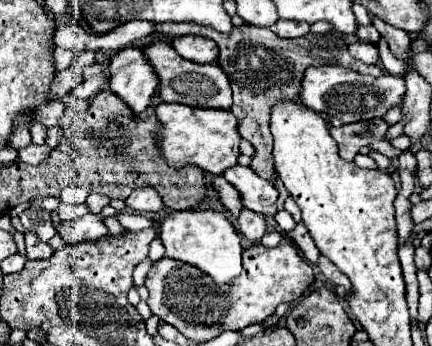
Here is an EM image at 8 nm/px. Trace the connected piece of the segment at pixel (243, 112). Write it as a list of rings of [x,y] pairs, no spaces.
[[[179,22],[179,24],[157,24],[159,30],[167,36],[185,36],[185,34],[199,34],[207,36],[217,42],[219,46],[219,60],[227,66],[221,66],[225,74],[229,76],[231,88],[233,88],[233,108],[239,122],[239,134],[249,140],[255,148],[255,154],[251,158],[251,168],[257,176],[263,180],[269,180],[275,184],[277,170],[271,158],[273,150],[273,136],[269,130],[271,110],[279,102],[297,102],[303,106],[299,94],[301,94],[301,80],[309,66],[323,66],[323,64],[341,64],[351,66],[351,54],[347,52],[347,44],[343,42],[343,34],[339,32],[327,32],[327,34],[307,34],[303,38],[295,40],[283,40],[277,34],[273,34],[269,28],[255,28],[255,26],[235,26],[231,32],[223,34],[217,32],[211,26],[199,26],[195,22]]]

